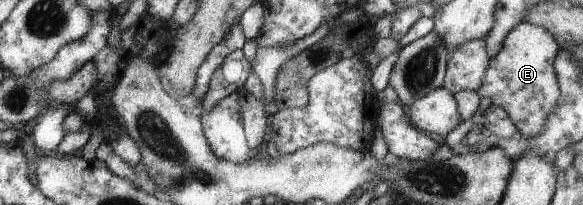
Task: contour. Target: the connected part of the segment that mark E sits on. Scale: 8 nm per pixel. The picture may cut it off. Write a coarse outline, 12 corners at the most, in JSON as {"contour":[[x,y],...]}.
{"contour":[[524,21],[504,37],[476,93],[524,137],[560,99],[558,43]]}

